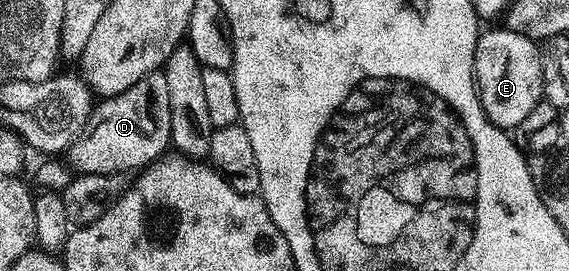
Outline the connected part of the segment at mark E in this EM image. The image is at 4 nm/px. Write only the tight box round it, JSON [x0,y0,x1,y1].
[475,30,543,129]

